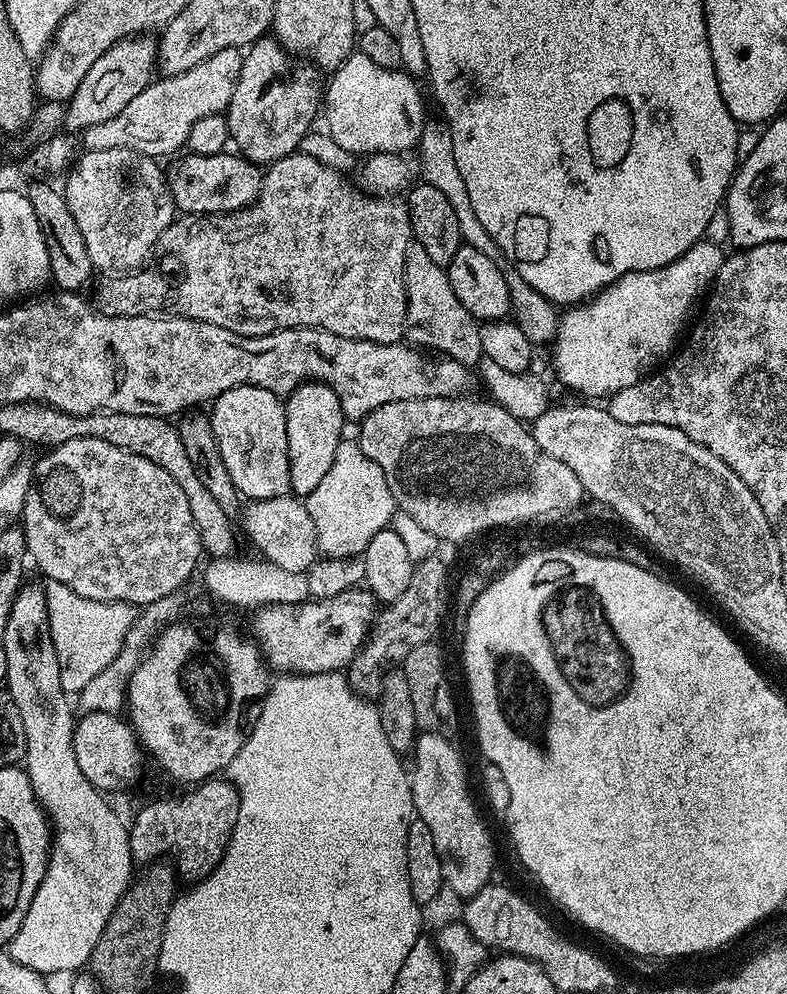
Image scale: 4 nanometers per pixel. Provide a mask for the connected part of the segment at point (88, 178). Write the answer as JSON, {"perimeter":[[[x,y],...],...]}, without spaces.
{"perimeter":[[[107,148],[106,150],[85,151],[84,157],[72,168],[68,181],[62,184],[64,201],[78,222],[82,242],[86,242],[86,254],[90,254],[93,269],[100,274],[132,274],[135,268],[145,267],[144,259],[153,255],[160,243],[160,235],[177,219],[178,209],[172,201],[166,172],[159,168],[157,161],[143,156],[132,148]]]}

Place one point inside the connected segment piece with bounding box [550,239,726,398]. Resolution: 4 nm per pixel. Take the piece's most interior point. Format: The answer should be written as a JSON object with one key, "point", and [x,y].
{"point":[612,341]}

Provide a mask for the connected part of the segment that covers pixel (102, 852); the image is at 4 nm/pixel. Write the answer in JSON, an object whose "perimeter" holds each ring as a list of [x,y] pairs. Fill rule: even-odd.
{"perimeter":[[[25,583],[14,598],[10,618],[6,622],[6,638],[2,642],[6,650],[6,690],[22,714],[22,726],[26,729],[26,754],[22,767],[28,773],[30,786],[36,801],[44,809],[44,815],[52,831],[47,870],[35,891],[26,918],[18,934],[10,941],[8,951],[20,965],[33,969],[43,976],[56,972],[79,971],[91,961],[94,946],[101,938],[102,930],[114,912],[115,906],[131,884],[134,861],[130,850],[127,823],[107,804],[105,793],[94,787],[78,770],[78,758],[74,758],[72,739],[76,733],[77,717],[72,716],[68,705],[69,693],[60,685],[60,663],[54,650],[54,642],[48,625],[46,594],[39,583]]]}

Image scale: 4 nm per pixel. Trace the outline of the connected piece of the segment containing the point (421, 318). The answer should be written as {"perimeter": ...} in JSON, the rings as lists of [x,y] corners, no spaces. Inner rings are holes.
{"perimeter":[[[413,239],[406,246],[406,254],[404,255],[404,293],[406,294],[404,330],[407,339],[413,345],[419,346],[421,349],[433,348],[436,351],[433,353],[449,360],[456,360],[459,364],[479,365],[482,359],[480,324],[468,313],[466,306],[462,302],[458,302],[458,294],[454,294],[454,289],[450,287],[450,278],[445,265],[432,261],[430,254],[426,254],[426,250],[422,250],[420,243]]]}

